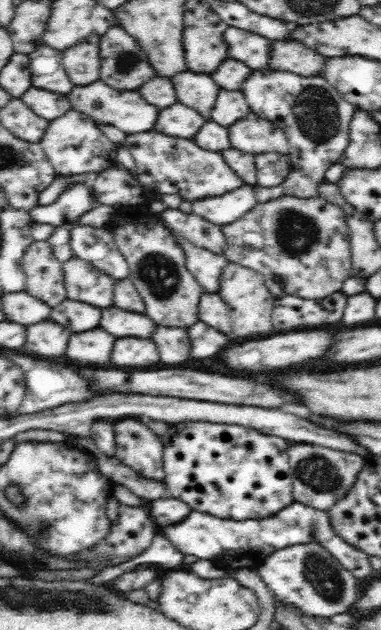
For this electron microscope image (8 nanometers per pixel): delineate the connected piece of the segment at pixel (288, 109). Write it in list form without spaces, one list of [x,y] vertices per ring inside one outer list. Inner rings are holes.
[[[270,69],[254,71],[242,85],[250,109],[276,127],[284,130],[289,143],[293,167],[288,177],[276,187],[256,187],[256,197],[266,203],[282,196],[311,198],[318,196],[317,187],[325,171],[338,162],[349,145],[349,123],[356,106],[348,103],[322,76],[304,77]],[[270,113],[270,115],[268,115]]]

